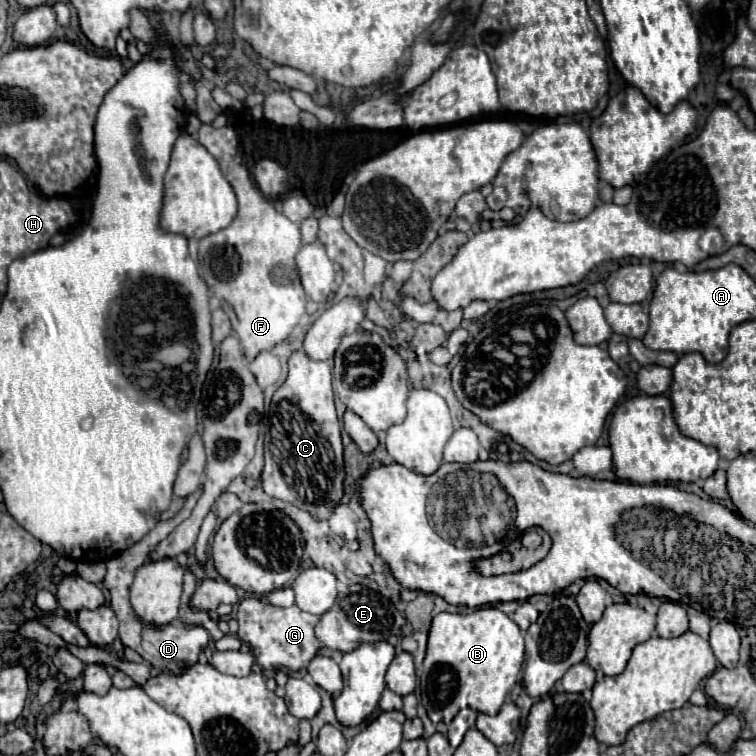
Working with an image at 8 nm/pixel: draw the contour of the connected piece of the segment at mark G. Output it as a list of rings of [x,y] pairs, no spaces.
[[[245,597],[237,607],[239,633],[237,637],[251,645],[251,651],[257,663],[265,671],[285,671],[289,677],[303,677],[309,661],[319,655],[321,641],[315,637],[315,625],[319,623],[317,615],[301,611],[297,605],[287,609],[261,603],[257,597]]]

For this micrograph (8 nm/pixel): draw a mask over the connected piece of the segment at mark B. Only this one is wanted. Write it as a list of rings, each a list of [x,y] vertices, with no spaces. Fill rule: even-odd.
[[[487,607],[467,615],[435,615],[421,673],[421,697],[429,719],[433,723],[443,721],[449,725],[455,713],[463,707],[487,715],[499,713],[505,697],[517,685],[523,659],[523,633],[503,611]]]

